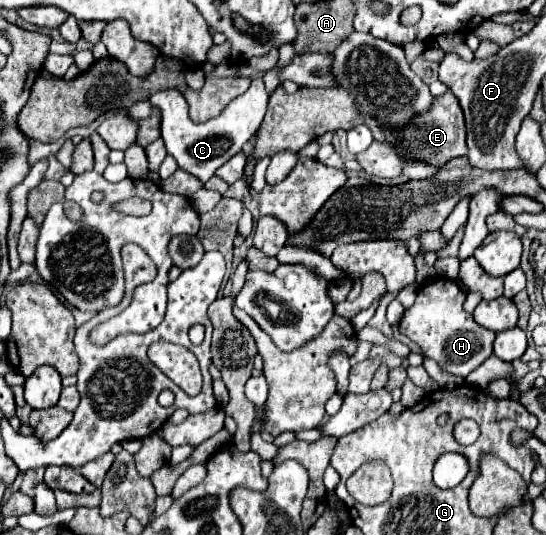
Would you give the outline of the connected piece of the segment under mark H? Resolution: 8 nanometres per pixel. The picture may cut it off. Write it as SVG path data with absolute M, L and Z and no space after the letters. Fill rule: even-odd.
M439 277L437 281L419 289L415 303L403 313L399 331L411 341L415 341L423 349L425 357L435 359L441 369L465 379L493 353L495 333L487 331L485 327L479 327L473 321L473 315L463 311L463 301L465 291L457 285L457 281Z

